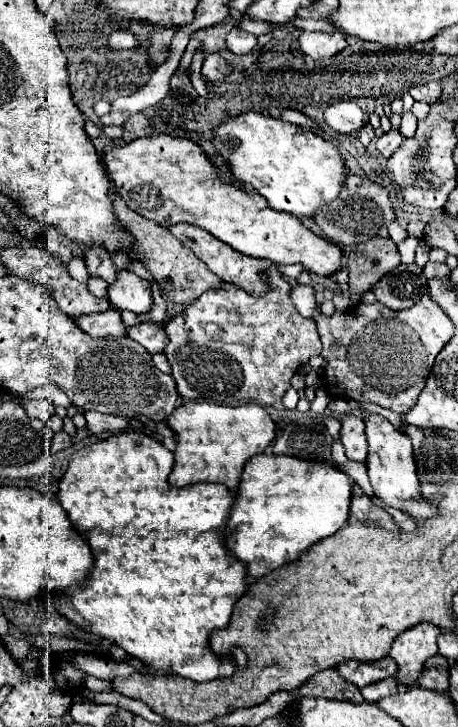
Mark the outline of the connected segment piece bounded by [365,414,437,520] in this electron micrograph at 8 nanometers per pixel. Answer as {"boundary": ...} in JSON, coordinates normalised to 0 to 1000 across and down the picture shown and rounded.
{"boundary":[[[806,569],[797,578],[797,594],[801,594],[801,608],[806,608],[806,624],[801,624],[801,646],[810,657],[810,669],[819,682],[841,691],[845,696],[858,696],[876,702],[880,707],[906,713],[906,715],[932,715],[954,707],[954,696],[937,693],[915,671],[915,657],[910,657],[910,638],[902,630],[902,616],[897,605],[862,591],[858,583],[849,583],[836,572],[828,569]]]}

